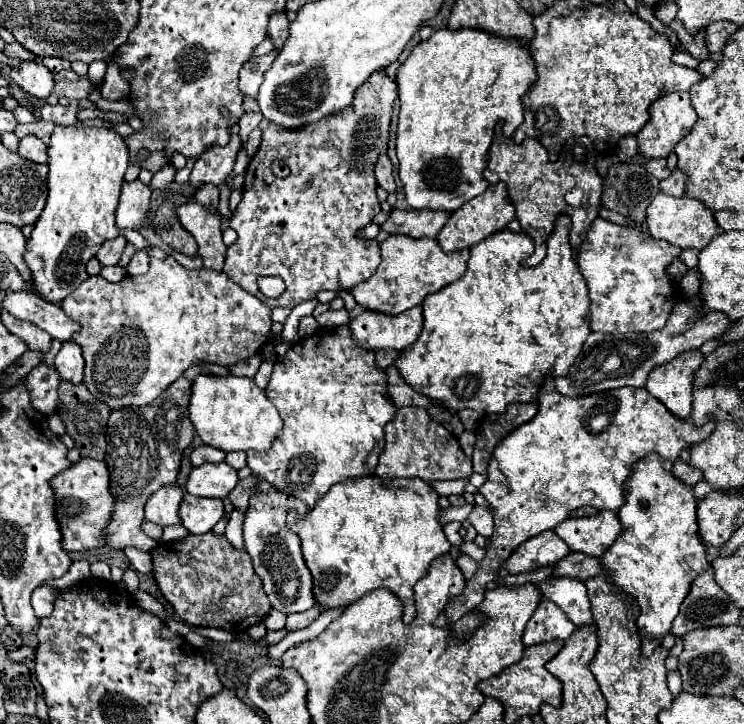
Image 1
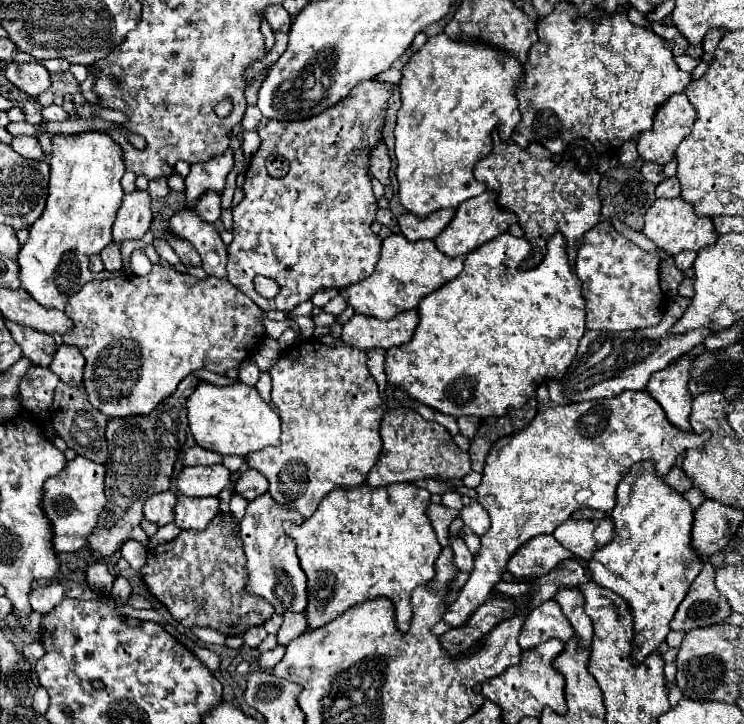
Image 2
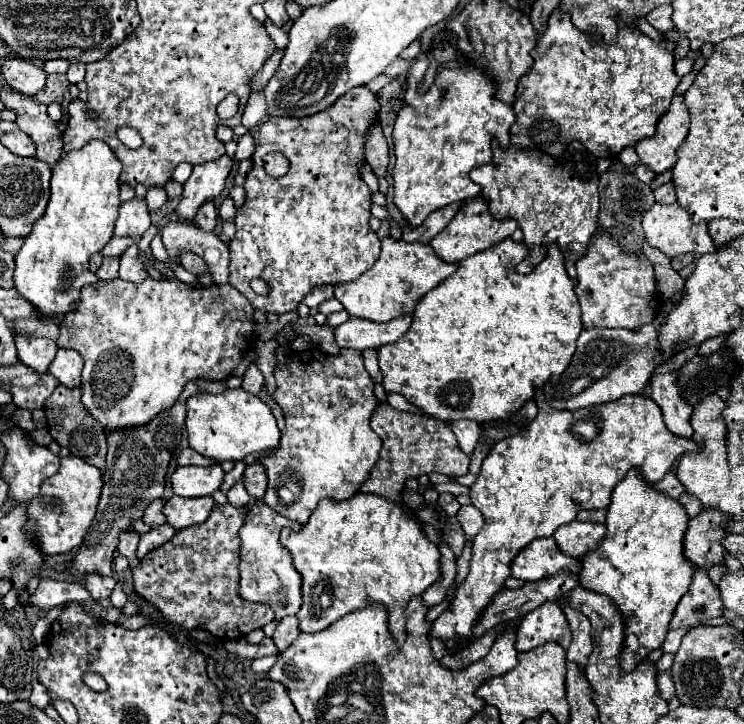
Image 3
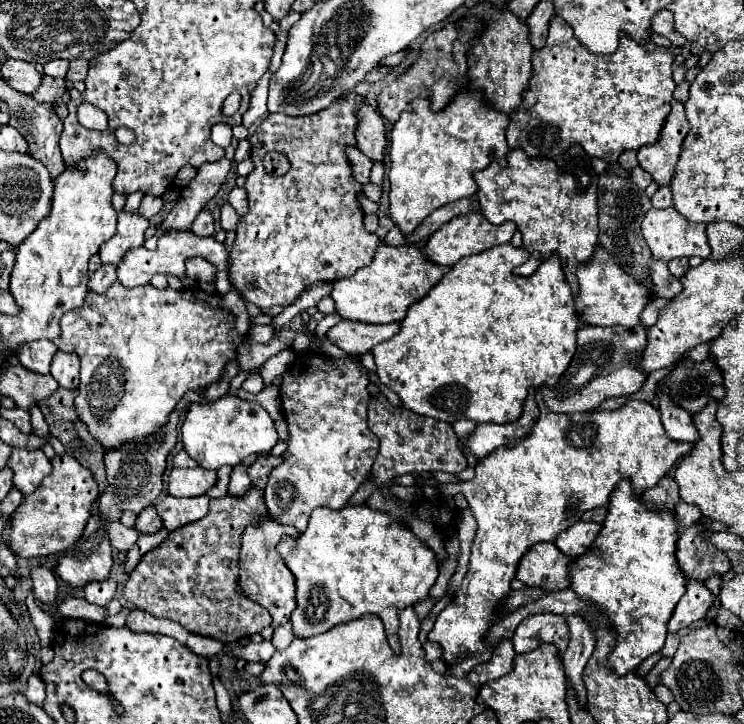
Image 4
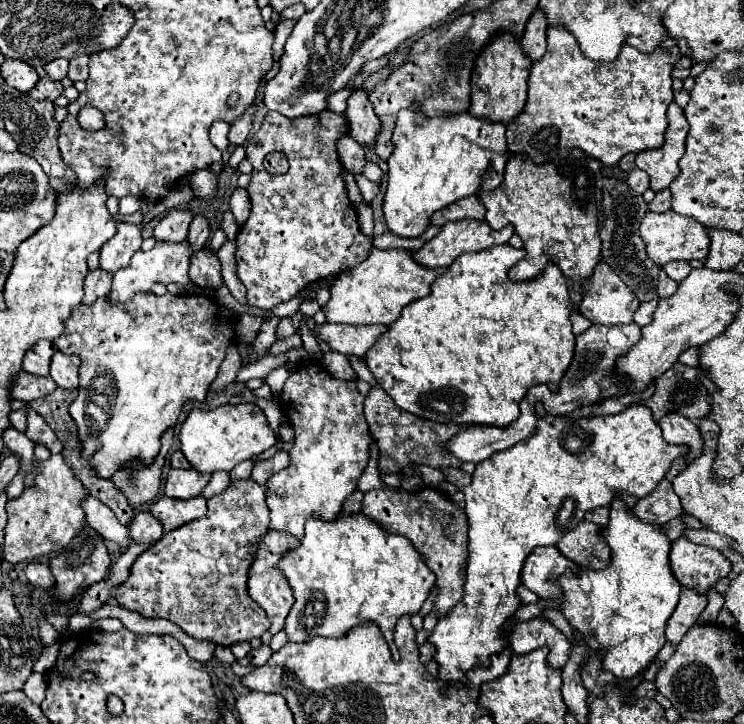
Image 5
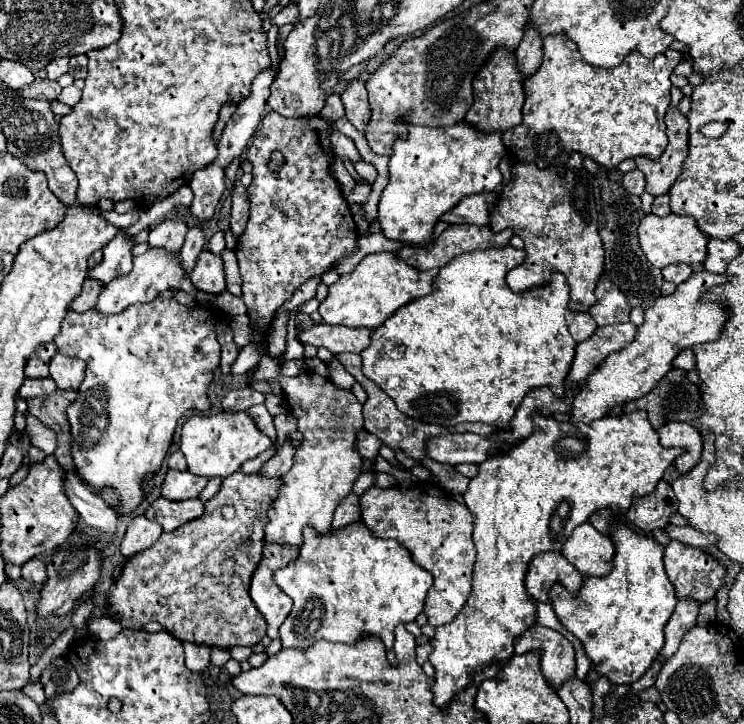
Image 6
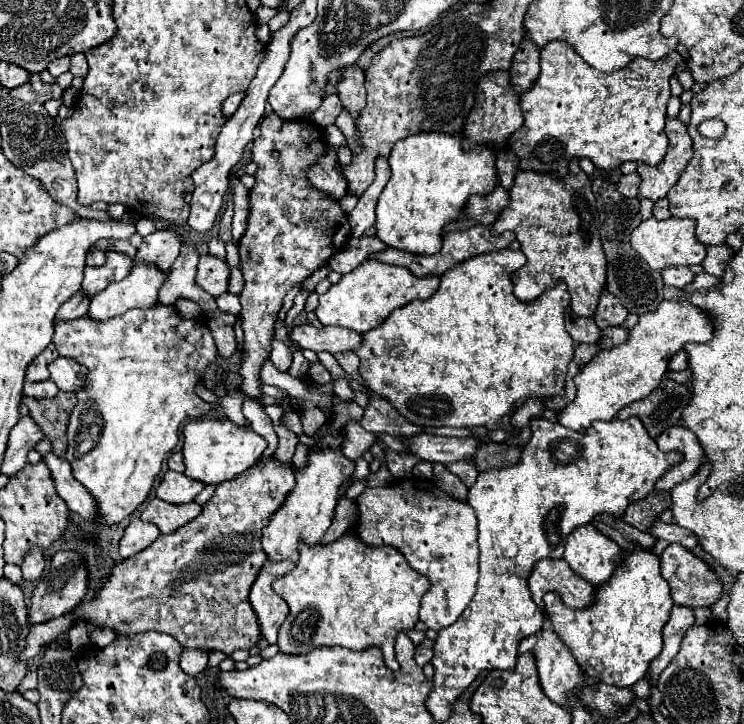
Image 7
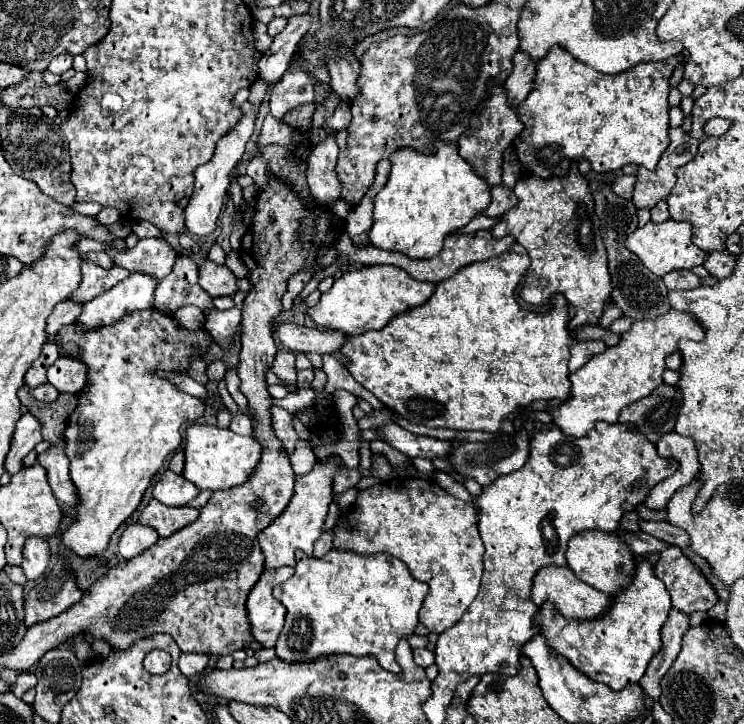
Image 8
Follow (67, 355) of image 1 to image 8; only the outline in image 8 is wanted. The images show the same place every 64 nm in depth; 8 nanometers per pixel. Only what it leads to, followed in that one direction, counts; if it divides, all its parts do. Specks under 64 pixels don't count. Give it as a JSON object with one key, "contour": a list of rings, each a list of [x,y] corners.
{"contour":[[[58,358],[48,368],[48,382],[66,394],[78,394],[88,382],[88,368],[80,360],[72,358]]]}

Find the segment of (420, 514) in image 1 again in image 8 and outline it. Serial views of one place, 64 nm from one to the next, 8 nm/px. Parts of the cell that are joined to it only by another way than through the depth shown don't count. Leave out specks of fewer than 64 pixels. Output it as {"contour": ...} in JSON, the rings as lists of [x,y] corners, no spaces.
{"contour":[[[330,550],[320,560],[306,558],[304,552],[296,552],[296,572],[282,586],[274,588],[274,596],[286,606],[286,624],[276,642],[276,656],[282,662],[312,662],[334,658],[340,654],[350,656],[374,656],[378,664],[394,674],[402,668],[394,662],[394,650],[402,638],[410,638],[418,626],[418,612],[428,594],[428,586],[412,580],[412,574],[404,568],[402,560],[392,556],[356,556],[344,550]]]}

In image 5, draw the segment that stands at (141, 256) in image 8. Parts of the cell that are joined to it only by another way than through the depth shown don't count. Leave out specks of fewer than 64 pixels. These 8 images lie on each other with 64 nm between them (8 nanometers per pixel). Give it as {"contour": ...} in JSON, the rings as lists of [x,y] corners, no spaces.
{"contour":[[[170,210],[154,228],[154,238],[158,242],[184,242],[190,222],[192,214],[188,210]]]}

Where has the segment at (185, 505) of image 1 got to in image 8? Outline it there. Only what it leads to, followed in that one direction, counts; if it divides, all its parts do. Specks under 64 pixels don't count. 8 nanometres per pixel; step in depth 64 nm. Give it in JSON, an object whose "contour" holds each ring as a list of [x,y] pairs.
{"contour":[[[150,500],[148,506],[142,510],[138,524],[144,526],[152,526],[156,528],[158,536],[172,536],[174,532],[178,532],[180,528],[192,524],[198,518],[198,510],[196,508],[170,508],[160,504],[158,500]]]}

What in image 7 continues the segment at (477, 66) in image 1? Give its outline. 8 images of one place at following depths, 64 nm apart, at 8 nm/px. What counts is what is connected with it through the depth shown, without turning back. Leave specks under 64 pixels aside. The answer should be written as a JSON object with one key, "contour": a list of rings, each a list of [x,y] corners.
{"contour":[[[420,132],[420,134],[416,134],[416,136],[410,136],[410,138],[406,138],[406,140],[400,140],[400,142],[392,148],[392,152],[390,152],[390,156],[388,156],[388,162],[390,162],[390,168],[392,168],[392,176],[390,176],[390,180],[388,180],[386,188],[382,190],[382,194],[380,194],[380,198],[378,198],[378,204],[376,204],[376,236],[378,236],[388,248],[396,248],[396,250],[412,252],[412,254],[436,254],[436,252],[440,252],[440,248],[442,248],[440,234],[442,234],[444,226],[450,224],[450,222],[456,222],[456,220],[460,218],[460,214],[464,214],[464,208],[466,208],[470,196],[474,196],[474,194],[478,194],[478,196],[488,196],[488,194],[492,192],[492,188],[496,186],[496,182],[498,182],[496,166],[494,166],[494,164],[496,164],[496,152],[488,152],[488,148],[484,148],[484,150],[480,150],[480,152],[464,152],[464,150],[460,148],[460,134],[448,136],[448,134],[436,134],[436,132]]]}

